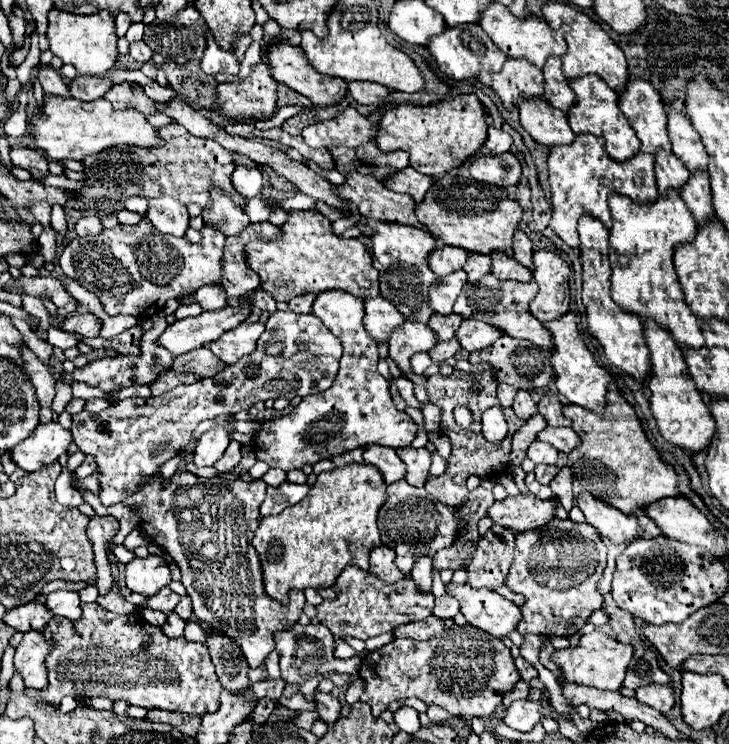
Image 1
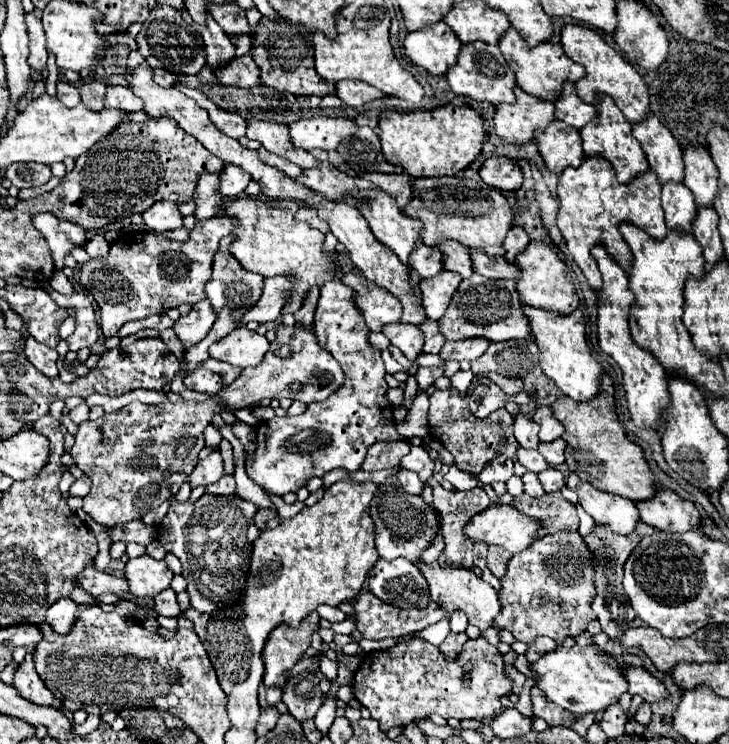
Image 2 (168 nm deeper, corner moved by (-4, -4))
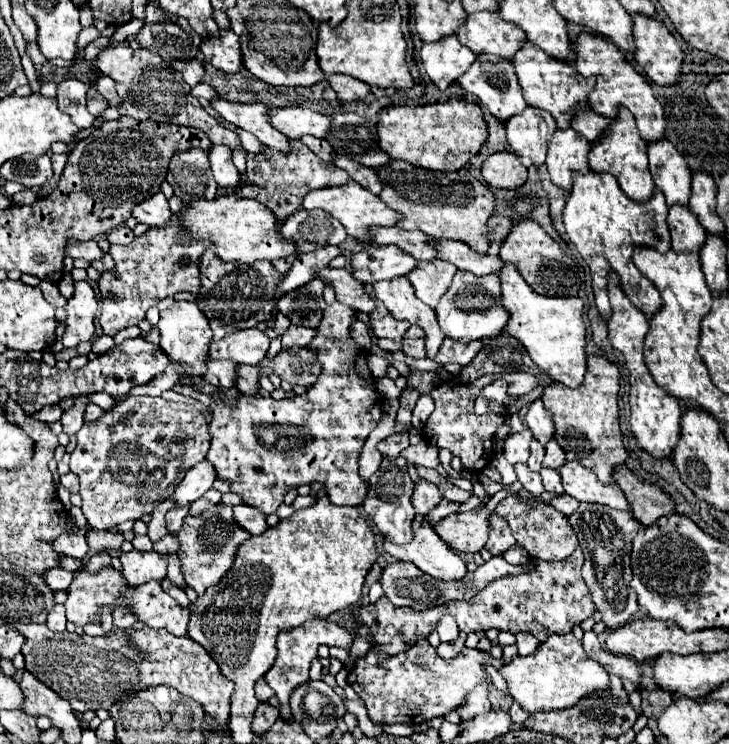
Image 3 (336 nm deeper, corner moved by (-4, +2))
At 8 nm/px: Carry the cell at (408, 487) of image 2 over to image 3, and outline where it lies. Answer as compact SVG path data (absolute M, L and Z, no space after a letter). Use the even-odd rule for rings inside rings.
M419 480L419 484L415 484L415 492L413 492L413 506L417 514L425 514L429 516L429 512L441 502L441 492L437 486L431 486L431 482Z

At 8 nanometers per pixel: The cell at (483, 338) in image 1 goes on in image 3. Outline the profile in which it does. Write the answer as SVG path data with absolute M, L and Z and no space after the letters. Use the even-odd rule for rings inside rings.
M445 338L441 348L439 348L439 352L437 352L437 356L433 360L437 364L453 362L453 364L465 366L465 364L469 364L477 356L481 346L483 346L481 342L467 342L467 344L463 344L463 342L455 342L451 338Z

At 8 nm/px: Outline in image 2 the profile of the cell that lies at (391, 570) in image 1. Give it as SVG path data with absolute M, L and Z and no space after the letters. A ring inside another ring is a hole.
M379 558L369 574L369 590L399 608L423 608L429 602L427 580L407 558Z

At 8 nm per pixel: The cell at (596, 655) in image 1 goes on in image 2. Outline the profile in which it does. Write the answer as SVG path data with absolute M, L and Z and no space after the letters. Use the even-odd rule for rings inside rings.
M575 644L573 648L559 646L557 650L533 662L531 668L541 676L537 680L537 686L545 692L547 700L569 710L571 714L587 714L587 712L597 712L615 704L619 696L627 692L627 680L623 676L623 668L611 666L607 664L607 660L609 660L609 654L599 650L593 644L585 648Z

